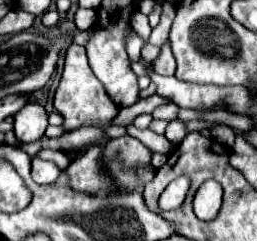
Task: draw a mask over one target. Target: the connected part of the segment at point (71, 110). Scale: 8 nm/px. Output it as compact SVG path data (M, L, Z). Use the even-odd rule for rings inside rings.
M71 43L69 49L67 49L65 69L63 69L61 83L55 91L53 107L63 117L63 129L67 129L67 131L83 127L83 125L95 125L95 127L105 129L113 121L113 117L117 117L117 113L119 113L119 107L109 99L103 85L93 75L91 67L89 67L89 61L87 61L85 47L77 45L77 43Z

